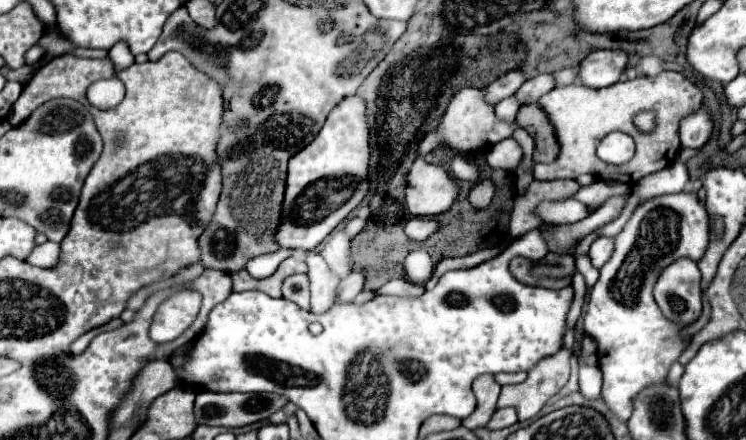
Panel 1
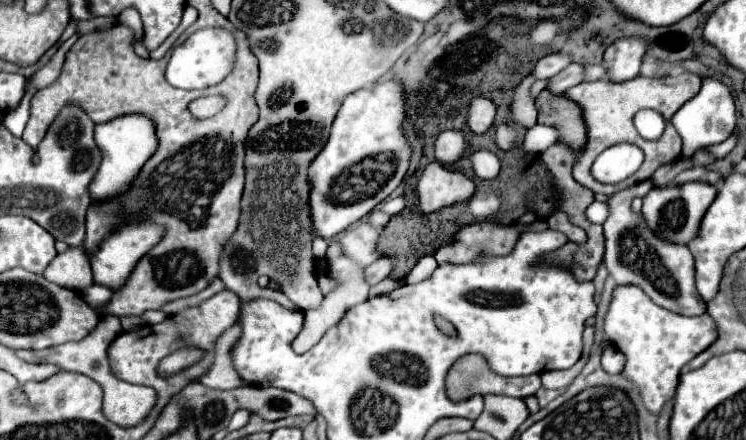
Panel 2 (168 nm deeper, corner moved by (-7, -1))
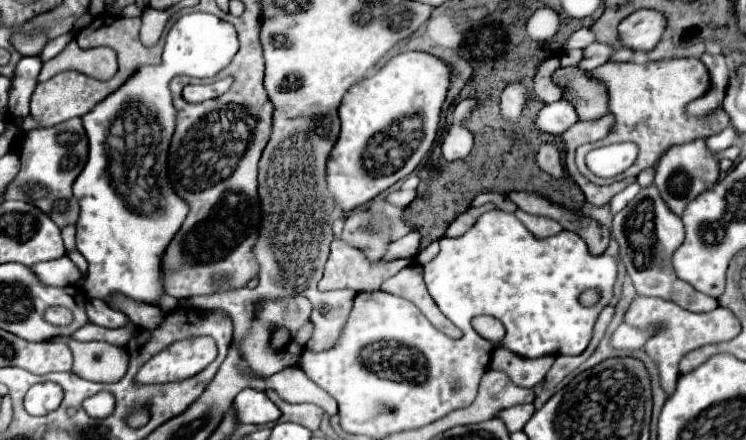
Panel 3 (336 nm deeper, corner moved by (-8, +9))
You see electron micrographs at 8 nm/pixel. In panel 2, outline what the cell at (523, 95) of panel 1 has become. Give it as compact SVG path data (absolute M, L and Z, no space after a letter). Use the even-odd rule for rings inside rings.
M573 62L563 72L559 72L557 76L553 76L547 88L551 88L551 92L565 92L567 88L571 88L575 84L581 84L583 76L585 76L585 66Z

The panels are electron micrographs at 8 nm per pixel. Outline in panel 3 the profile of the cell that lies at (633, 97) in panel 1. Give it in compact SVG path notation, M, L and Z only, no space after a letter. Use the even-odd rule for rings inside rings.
M672 58L672 60L650 62L650 64L608 62L604 66L598 66L596 70L590 70L588 76L596 78L598 82L604 82L604 86L608 90L608 106L610 106L608 112L614 116L614 126L604 140L576 150L578 170L594 184L606 186L606 184L612 184L614 180L612 178L598 178L586 168L584 156L592 148L614 144L614 142L636 142L640 146L638 160L626 172L616 176L618 180L624 180L630 176L638 176L644 168L654 166L666 148L676 146L676 144L684 144L684 142L692 142L696 138L708 138L712 134L722 132L730 124L730 118L724 110L716 110L714 114L710 114L708 118L702 118L702 120L694 120L694 118L688 118L684 114L686 104L696 100L698 96L702 96L710 86L708 70L696 58Z

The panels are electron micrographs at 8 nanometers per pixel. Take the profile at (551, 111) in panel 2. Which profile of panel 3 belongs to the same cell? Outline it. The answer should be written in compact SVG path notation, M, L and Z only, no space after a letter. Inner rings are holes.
M560 68L552 78L562 86L562 98L572 102L580 120L600 120L608 114L606 88L600 82L588 78L586 72L578 68Z

